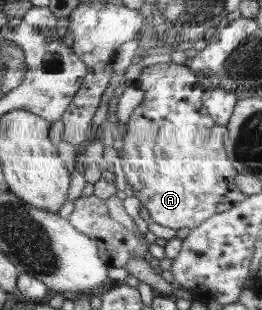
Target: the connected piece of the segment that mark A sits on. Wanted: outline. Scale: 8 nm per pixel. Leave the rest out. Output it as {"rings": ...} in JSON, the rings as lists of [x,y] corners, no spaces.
{"rings":[[[160,63],[144,70],[135,84],[143,88],[143,98],[125,124],[119,162],[133,196],[146,209],[152,221],[184,233],[241,202],[245,195],[239,193],[232,182],[232,167],[224,148],[224,137],[228,132],[225,126],[215,124],[206,111],[202,103],[204,88],[194,73],[185,64]]]}

